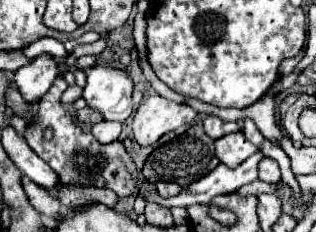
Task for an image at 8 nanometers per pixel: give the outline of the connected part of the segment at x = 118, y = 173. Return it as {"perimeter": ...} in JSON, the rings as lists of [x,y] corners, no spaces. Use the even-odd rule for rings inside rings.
{"perimeter":[[[56,79],[54,85],[48,89],[48,93],[40,99],[38,115],[24,133],[28,145],[58,173],[62,183],[108,187],[118,197],[132,195],[136,189],[136,177],[138,177],[138,169],[136,169],[132,157],[126,153],[120,139],[112,141],[108,145],[102,145],[92,137],[90,131],[84,131],[82,127],[74,125],[70,113],[60,103],[60,95],[64,93],[66,87],[68,85],[64,79]],[[46,127],[50,127],[54,131],[54,137],[50,141],[44,141],[44,137],[42,137],[42,131]]]}

